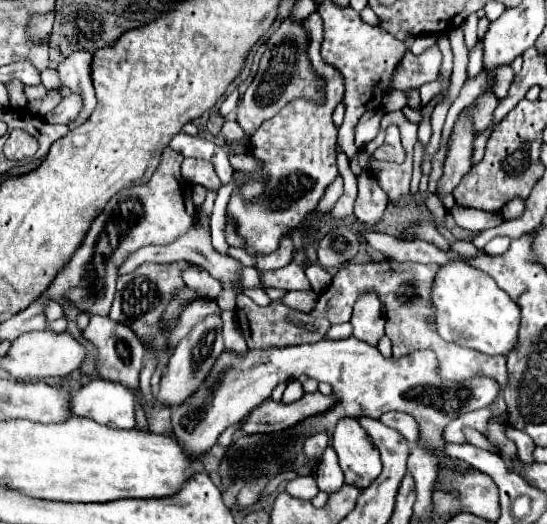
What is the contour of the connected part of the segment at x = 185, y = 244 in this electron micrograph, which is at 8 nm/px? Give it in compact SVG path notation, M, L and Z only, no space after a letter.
M198 218L198 222L194 222L194 226L182 236L178 238L176 242L172 244L166 244L166 246L156 246L156 244L150 244L150 246L142 246L140 250L136 250L134 254L130 254L126 258L126 262L118 268L118 276L124 276L128 272L132 272L134 268L138 268L140 264L144 262L174 262L174 260L186 260L186 262L194 262L202 268L206 268L210 272L212 278L216 278L220 284L222 284L222 292L215 299L221 311L233 311L236 308L236 292L234 286L240 284L240 268L242 264L230 256L224 256L220 252L216 252L212 246L210 246L210 226L208 226L208 220L202 220Z

